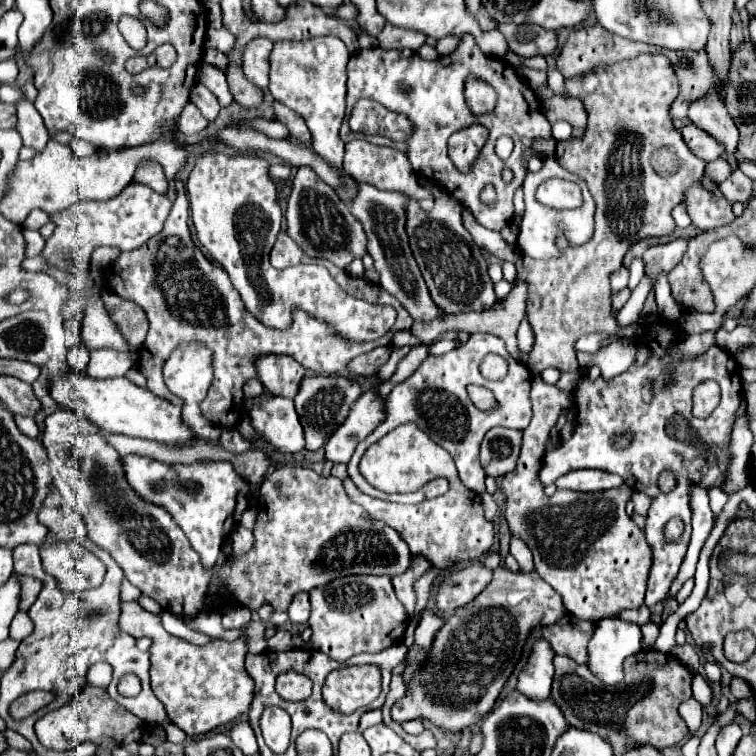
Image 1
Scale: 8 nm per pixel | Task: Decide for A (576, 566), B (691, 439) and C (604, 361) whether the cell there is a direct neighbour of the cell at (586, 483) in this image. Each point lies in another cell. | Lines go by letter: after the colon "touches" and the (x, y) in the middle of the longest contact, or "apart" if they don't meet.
A: touches (590, 492)
B: touches (593, 469)
C: apart

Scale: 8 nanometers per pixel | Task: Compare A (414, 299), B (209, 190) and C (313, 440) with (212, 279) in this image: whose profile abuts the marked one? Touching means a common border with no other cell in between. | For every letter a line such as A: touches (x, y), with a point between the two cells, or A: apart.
A: touches (398, 301)
B: touches (304, 310)
C: touches (328, 373)

